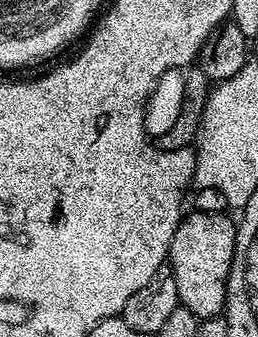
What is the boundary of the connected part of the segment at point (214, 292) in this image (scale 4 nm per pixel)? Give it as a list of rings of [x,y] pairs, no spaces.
[[[190,210],[175,229],[175,237],[171,237],[167,267],[171,272],[175,299],[180,306],[191,309],[191,313],[195,313],[198,321],[216,319],[225,310],[227,281],[231,273],[231,261],[237,240],[237,223],[234,220],[229,220],[227,216],[228,214],[225,213],[203,213],[202,211]]]

